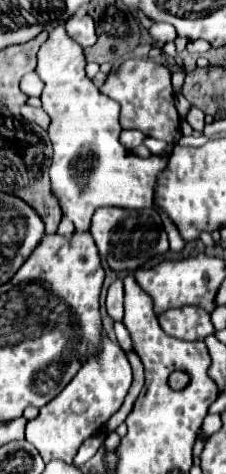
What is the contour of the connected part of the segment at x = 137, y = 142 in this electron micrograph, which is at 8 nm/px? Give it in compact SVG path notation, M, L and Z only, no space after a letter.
M123 130L121 132L121 142L127 150L133 150L133 148L141 146L143 140L145 140L145 134L139 132L139 130Z

